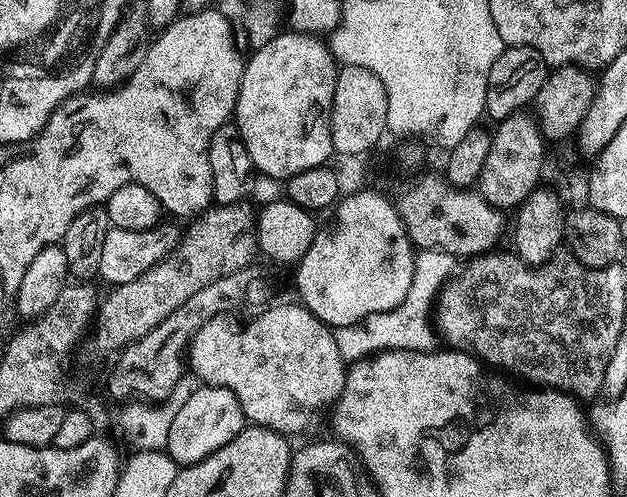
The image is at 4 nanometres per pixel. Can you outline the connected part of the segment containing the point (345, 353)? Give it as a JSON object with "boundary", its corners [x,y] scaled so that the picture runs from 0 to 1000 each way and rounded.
{"boundary":[[[703,503],[668,505],[659,525],[657,567],[652,571],[652,586],[648,588],[648,600],[638,612],[627,620],[627,624],[611,624],[601,632],[593,632],[589,640],[582,640],[577,652],[534,658],[533,674],[539,692],[539,708],[549,720],[550,730],[560,732],[608,704],[684,706],[691,702],[692,688],[689,688],[689,672],[692,680],[692,664],[686,654],[686,622],[691,618],[702,577],[721,555],[729,535],[730,521],[721,511],[713,511]]]}

